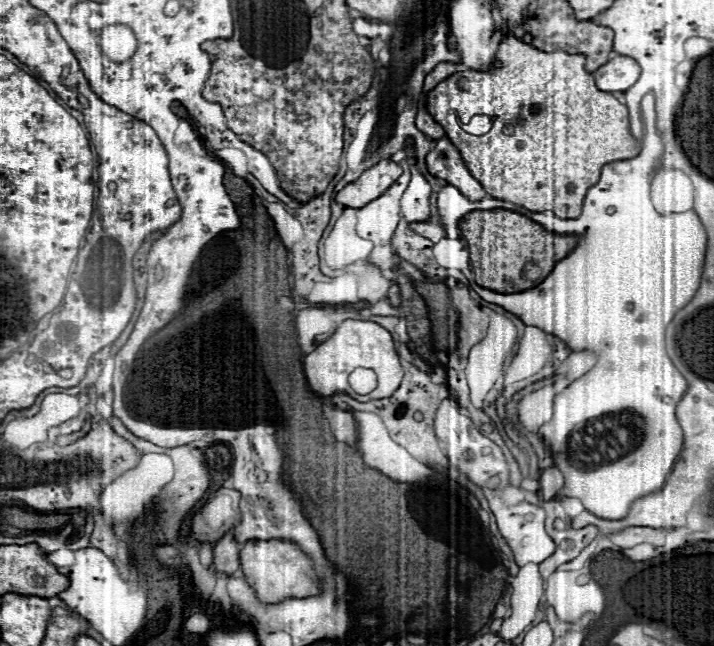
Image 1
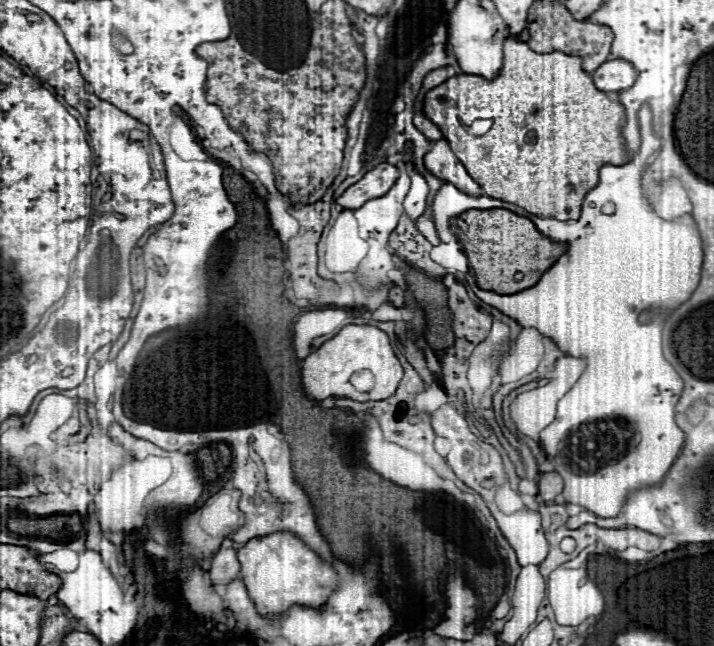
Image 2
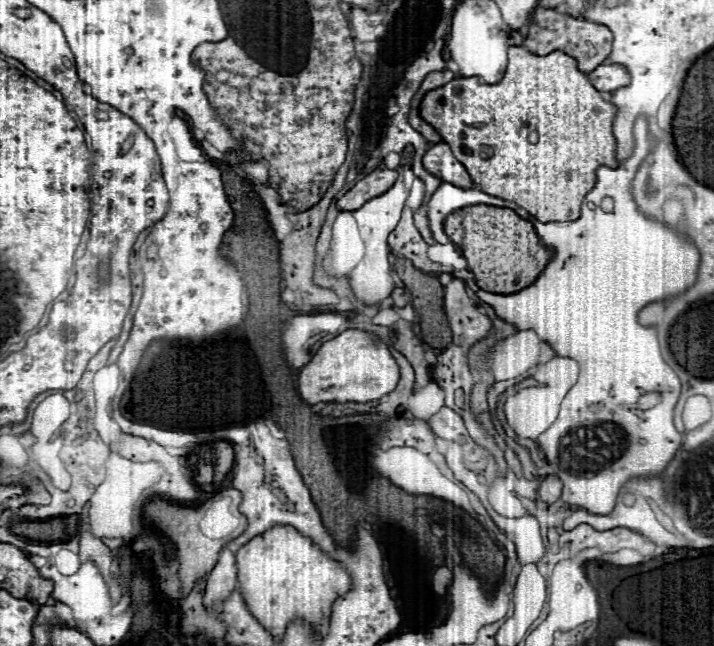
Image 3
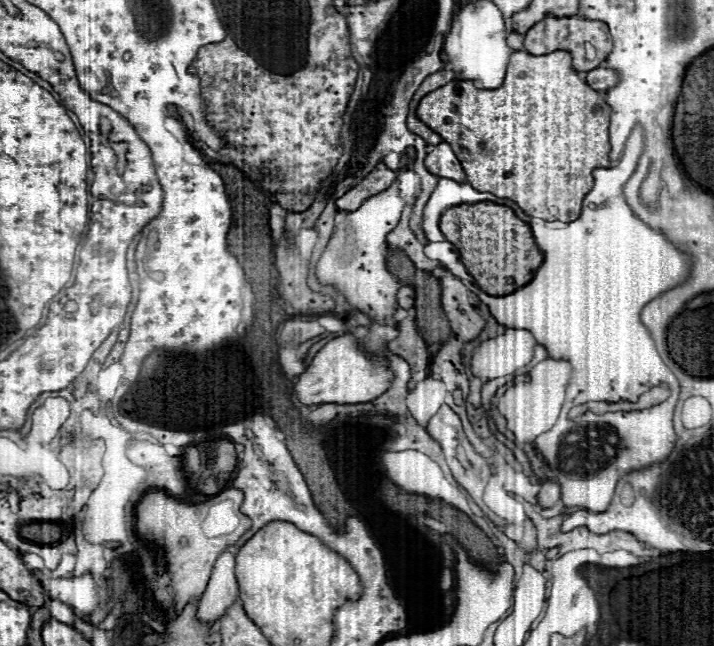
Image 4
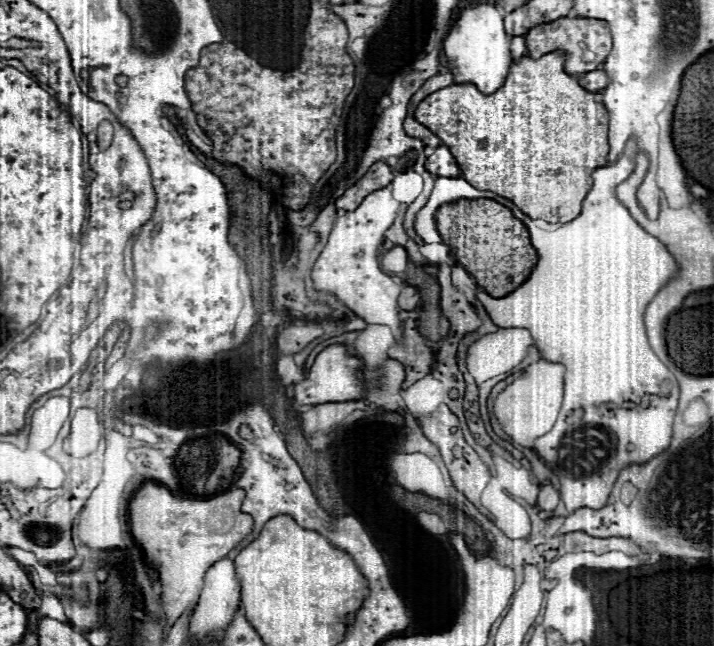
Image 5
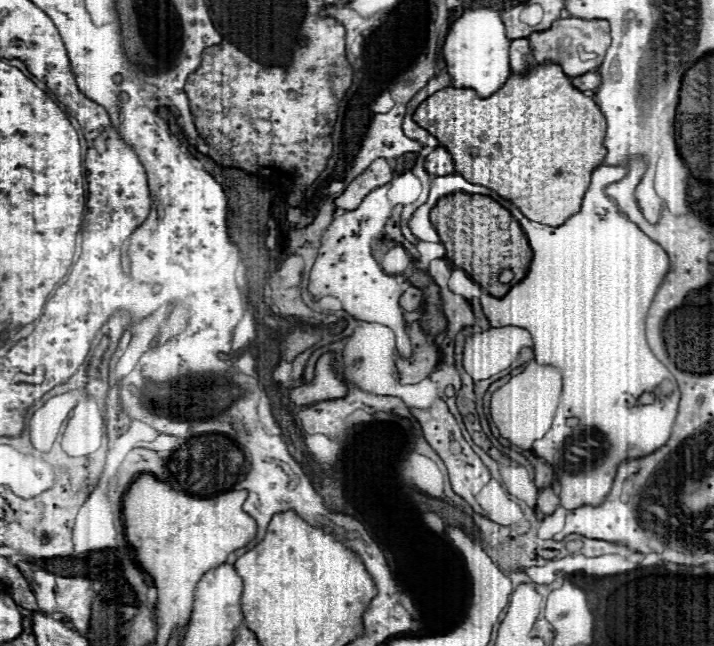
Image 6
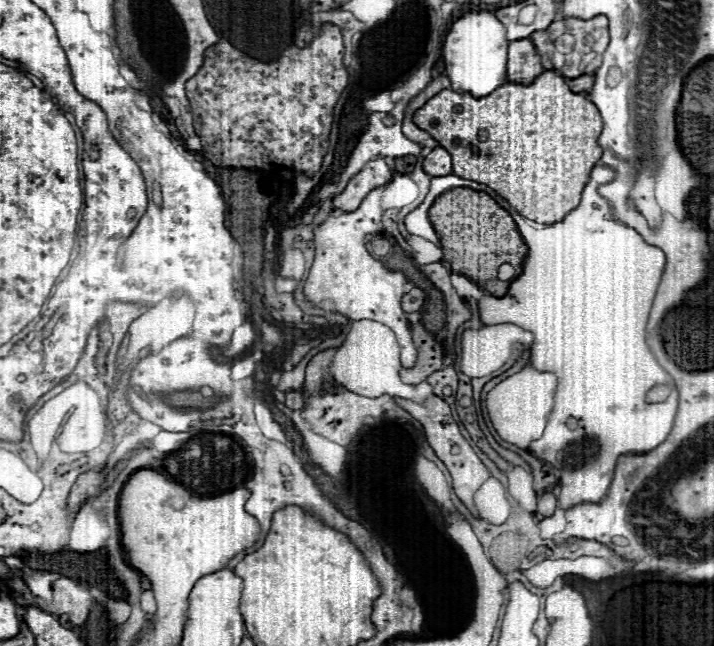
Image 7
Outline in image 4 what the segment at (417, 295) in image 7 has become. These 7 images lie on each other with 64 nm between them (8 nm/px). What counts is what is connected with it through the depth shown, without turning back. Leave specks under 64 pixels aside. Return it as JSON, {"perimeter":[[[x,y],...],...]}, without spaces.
{"perimeter":[[[402,286],[398,290],[398,296],[396,296],[396,302],[400,308],[410,308],[414,304],[414,290],[408,288],[408,286]]]}

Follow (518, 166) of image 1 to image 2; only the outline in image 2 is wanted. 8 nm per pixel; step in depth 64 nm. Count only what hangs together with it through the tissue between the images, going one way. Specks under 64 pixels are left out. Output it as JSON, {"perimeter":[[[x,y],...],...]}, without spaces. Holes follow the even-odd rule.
{"perimeter":[[[512,36],[504,42],[504,66],[496,78],[486,80],[474,74],[452,76],[426,94],[424,114],[442,130],[452,152],[480,184],[484,194],[522,206],[536,216],[578,220],[586,192],[598,184],[598,168],[602,164],[626,164],[630,160],[626,140],[622,140],[626,112],[620,102],[610,100],[606,92],[594,86],[590,74],[582,70],[582,58],[558,50],[540,54]],[[476,118],[492,118],[492,128],[482,136],[472,136],[464,130]]]}

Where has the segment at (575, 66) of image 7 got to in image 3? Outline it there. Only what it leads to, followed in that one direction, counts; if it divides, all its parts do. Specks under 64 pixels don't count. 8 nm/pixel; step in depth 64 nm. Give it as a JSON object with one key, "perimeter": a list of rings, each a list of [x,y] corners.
{"perimeter":[[[536,6],[532,12],[532,22],[530,22],[530,32],[528,38],[524,40],[524,48],[528,48],[534,54],[550,54],[554,50],[560,50],[572,58],[578,60],[578,68],[582,72],[592,72],[596,66],[600,66],[612,48],[612,32],[604,24],[594,24],[586,20],[572,18],[568,14],[560,14],[554,8],[542,8]]]}

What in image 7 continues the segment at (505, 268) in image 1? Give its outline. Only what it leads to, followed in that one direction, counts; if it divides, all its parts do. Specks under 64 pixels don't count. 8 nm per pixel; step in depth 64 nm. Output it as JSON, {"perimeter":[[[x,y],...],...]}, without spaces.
{"perimeter":[[[456,188],[438,196],[428,214],[434,230],[440,236],[444,262],[450,262],[454,272],[462,272],[492,296],[502,298],[508,290],[508,282],[500,282],[496,278],[498,268],[506,262],[522,264],[528,254],[528,246],[524,244],[510,214],[500,208],[486,192],[476,192],[470,188]]]}

